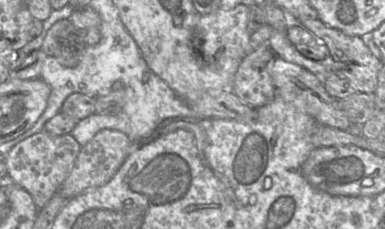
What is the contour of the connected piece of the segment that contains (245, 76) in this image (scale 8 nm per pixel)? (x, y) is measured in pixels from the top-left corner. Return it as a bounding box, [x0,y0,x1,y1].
[232,43,277,108]

